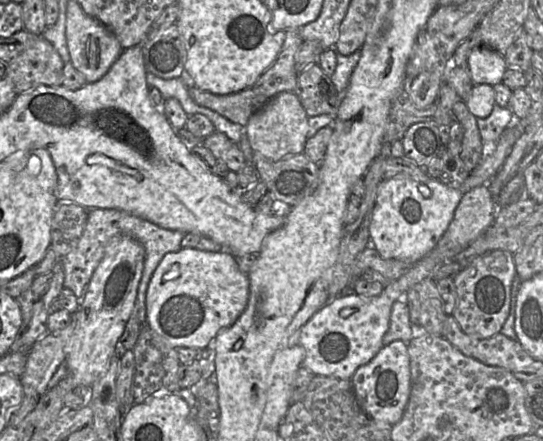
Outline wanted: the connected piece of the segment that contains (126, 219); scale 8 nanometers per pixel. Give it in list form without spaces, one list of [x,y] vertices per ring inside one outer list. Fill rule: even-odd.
[[[89,209],[87,224],[77,246],[68,255],[59,257],[62,261],[65,273],[63,286],[72,290],[79,301],[83,300],[92,275],[104,257],[105,249],[110,240],[116,236],[128,236],[138,241],[145,250],[144,269],[133,311],[119,340],[126,350],[133,350],[142,328],[147,324],[146,295],[151,278],[157,266],[167,253],[177,252],[182,248],[181,242],[185,234],[186,233],[182,231],[162,228],[153,222],[122,210]]]

